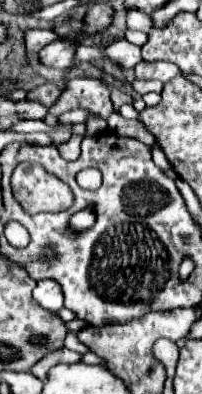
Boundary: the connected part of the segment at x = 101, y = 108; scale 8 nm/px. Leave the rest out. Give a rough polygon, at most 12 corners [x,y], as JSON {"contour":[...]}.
{"contour":[[98,79],[66,83],[50,113],[76,107],[106,119],[114,111],[108,85]]}

